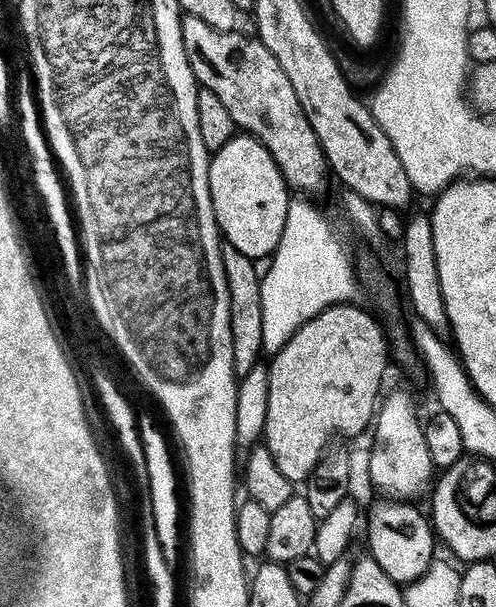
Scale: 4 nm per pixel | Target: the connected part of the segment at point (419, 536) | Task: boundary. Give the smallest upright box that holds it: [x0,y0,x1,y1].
[368,500,436,584]

